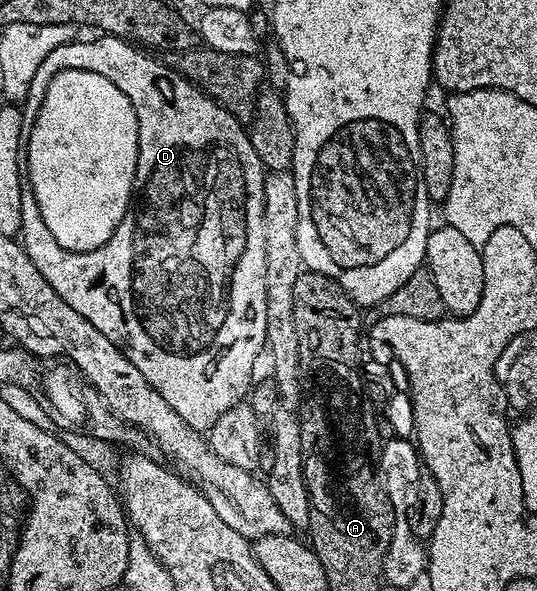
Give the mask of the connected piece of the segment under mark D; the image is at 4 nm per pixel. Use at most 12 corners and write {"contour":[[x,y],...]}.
{"contour":[[119,36],[55,47],[138,122],[129,232],[75,253],[21,185],[51,290],[187,426],[250,395],[267,330],[246,129]]}

